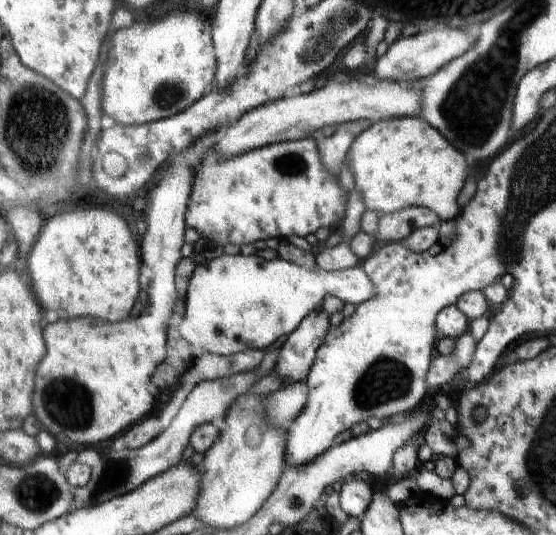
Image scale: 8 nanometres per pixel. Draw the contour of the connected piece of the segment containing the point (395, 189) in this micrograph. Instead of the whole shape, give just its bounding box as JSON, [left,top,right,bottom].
[347,117,468,224]

